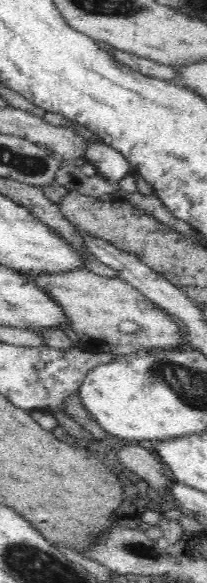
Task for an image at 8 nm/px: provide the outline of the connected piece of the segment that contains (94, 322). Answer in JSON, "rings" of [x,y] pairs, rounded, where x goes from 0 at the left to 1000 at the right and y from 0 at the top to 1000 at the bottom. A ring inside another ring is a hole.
{"rings":[[[353,460],[251,470],[121,470],[304,528],[353,568],[382,575],[406,597],[430,602],[589,611],[681,600],[826,600],[894,588],[894,575],[865,566],[855,554],[671,497],[589,479],[493,473],[420,460]],[[599,551],[652,552],[662,566],[633,571],[585,569],[575,556]]]}

